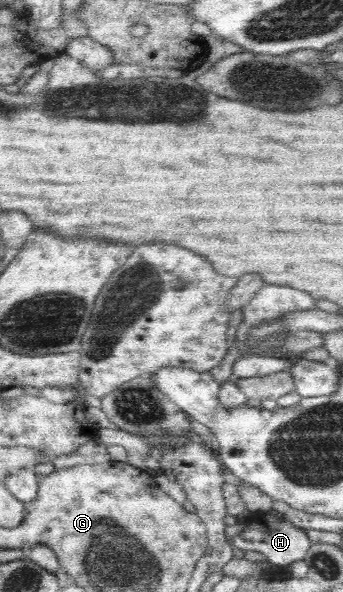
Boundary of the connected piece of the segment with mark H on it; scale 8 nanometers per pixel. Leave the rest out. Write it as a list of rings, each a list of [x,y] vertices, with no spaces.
[[[257,513],[252,515],[245,523],[246,528],[233,536],[232,548],[237,547],[239,550],[260,552],[271,566],[276,566],[277,568],[304,560],[312,544],[304,529],[296,527],[285,518],[279,519],[279,517],[275,517],[271,513]]]

